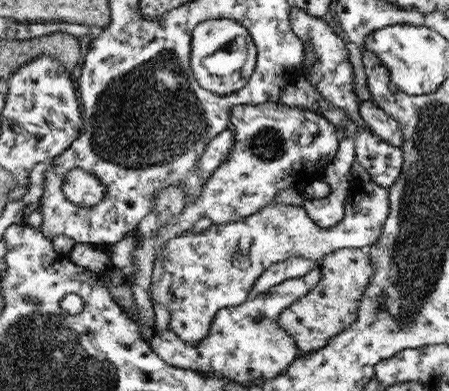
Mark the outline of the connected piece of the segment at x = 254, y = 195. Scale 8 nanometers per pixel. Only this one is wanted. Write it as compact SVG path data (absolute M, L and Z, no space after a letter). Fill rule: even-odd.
M281 103L239 105L231 110L229 128L235 132L235 144L228 159L220 164L216 172L204 181L199 196L187 202L182 213L174 215L158 229L154 237L142 237L134 251L136 277L129 287L136 304L136 315L131 318L139 327L144 341L154 339L154 310L150 295L152 274L156 256L163 252L167 242L188 231L201 216L209 217L212 224L226 224L252 216L260 209L272 204L280 190L293 186L301 194L314 181L322 181L324 172L339 152L336 127L324 115L304 108L286 106ZM308 122L318 126L312 142L308 144L308 134L296 134L297 128L304 128Z

